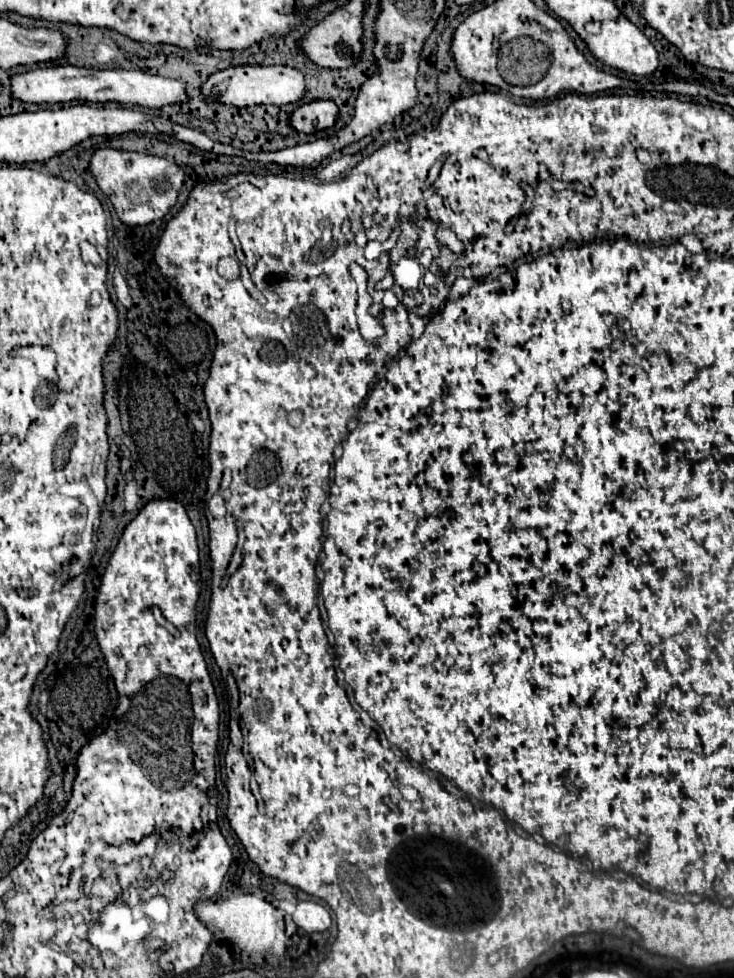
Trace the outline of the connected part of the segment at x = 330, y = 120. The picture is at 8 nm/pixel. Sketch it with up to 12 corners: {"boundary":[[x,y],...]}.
{"boundary":[[331,101],[301,105],[291,125],[315,133],[335,125],[339,109]]}

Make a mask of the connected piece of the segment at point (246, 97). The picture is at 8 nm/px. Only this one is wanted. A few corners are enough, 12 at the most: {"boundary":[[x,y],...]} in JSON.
{"boundary":[[229,67],[203,85],[225,83],[233,107],[295,103],[307,91],[295,67]]}

